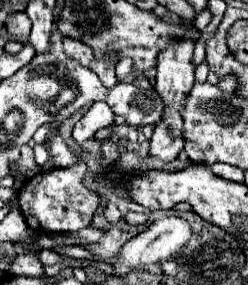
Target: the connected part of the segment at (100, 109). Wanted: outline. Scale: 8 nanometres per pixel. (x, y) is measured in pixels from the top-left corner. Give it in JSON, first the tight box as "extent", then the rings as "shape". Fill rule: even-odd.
{"extent":[73,102,114,144],"shape":[[[94,102],[73,129],[75,144],[82,144],[92,138],[99,129],[110,126],[112,122],[114,122],[114,112],[110,110],[110,106],[106,102]]]}

